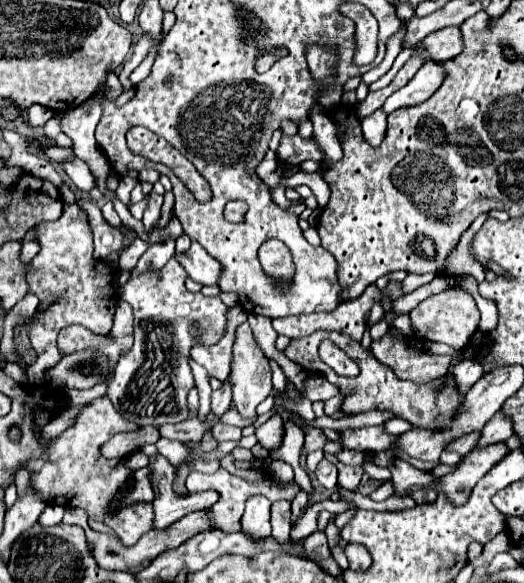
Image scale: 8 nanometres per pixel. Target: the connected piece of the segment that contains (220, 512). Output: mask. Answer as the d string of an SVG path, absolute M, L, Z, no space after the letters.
M217 470L215 474L201 474L201 472L191 472L189 476L187 476L187 490L191 490L191 492L197 492L197 490L217 490L219 492L219 502L211 508L211 522L217 526L217 528L221 528L221 530L225 530L225 532L237 532L239 528L241 528L241 524L239 524L239 520L241 520L241 516L243 516L243 510L245 510L245 500L249 498L249 496L253 496L253 494L263 494L263 496L267 496L271 502L275 502L275 500L293 500L293 496L297 494L297 490L299 490L299 486L293 482L293 484L289 484L287 488L277 488L275 484L273 484L273 480L267 476L263 482L259 482L259 484L251 484L251 482L247 482L247 480L243 480L243 478L239 478L239 476L235 476L235 474L229 474L227 470Z

